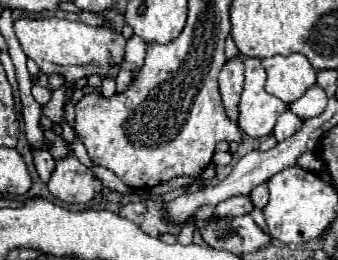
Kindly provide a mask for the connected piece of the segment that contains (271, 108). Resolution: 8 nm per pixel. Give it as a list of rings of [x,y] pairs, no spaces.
[[[245,58],[245,86],[239,102],[239,128],[251,138],[269,136],[287,106],[265,92],[265,68],[259,58]]]

